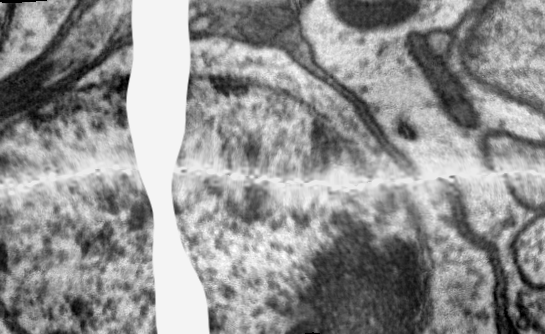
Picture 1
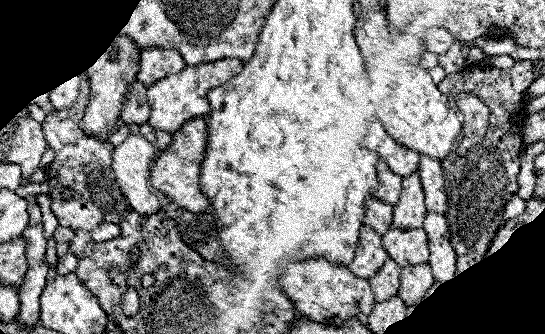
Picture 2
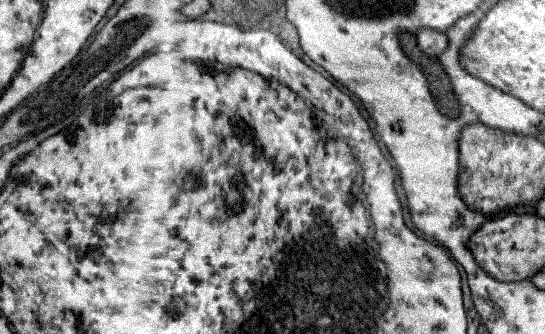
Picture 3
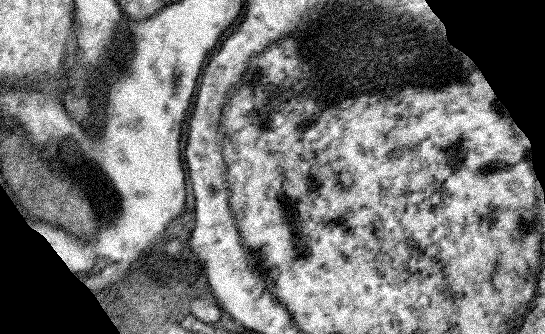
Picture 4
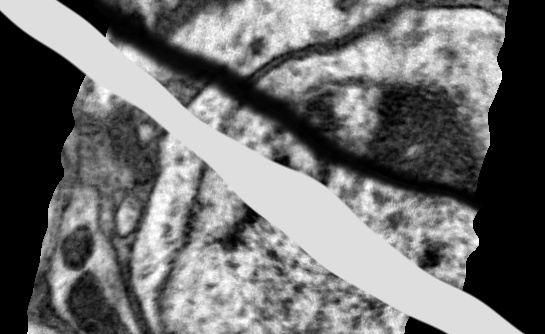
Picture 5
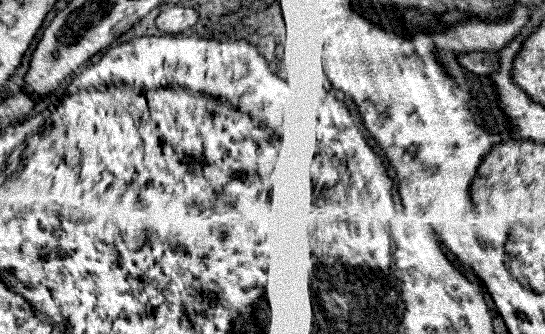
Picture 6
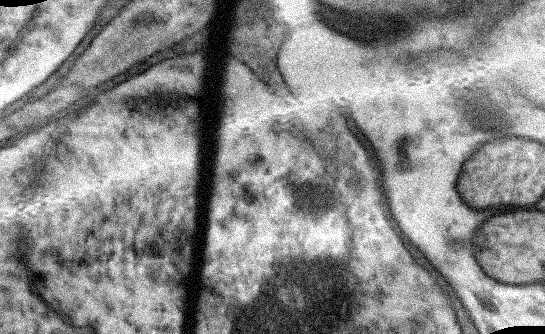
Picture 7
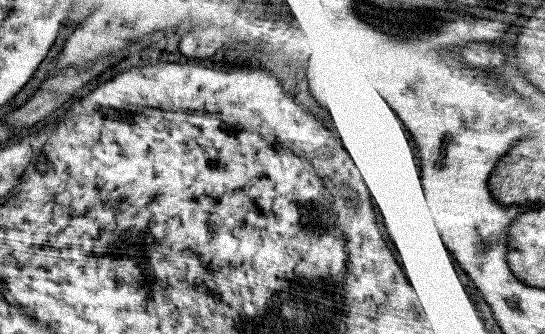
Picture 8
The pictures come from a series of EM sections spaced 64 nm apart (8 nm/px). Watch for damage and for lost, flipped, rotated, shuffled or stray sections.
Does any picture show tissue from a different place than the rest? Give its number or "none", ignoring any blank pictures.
2

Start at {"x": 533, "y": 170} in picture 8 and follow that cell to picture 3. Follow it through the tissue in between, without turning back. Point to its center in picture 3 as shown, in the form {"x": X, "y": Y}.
{"x": 492, "y": 171}

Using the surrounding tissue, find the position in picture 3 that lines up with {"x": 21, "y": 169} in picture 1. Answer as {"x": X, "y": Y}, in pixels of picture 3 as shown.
{"x": 34, "y": 183}

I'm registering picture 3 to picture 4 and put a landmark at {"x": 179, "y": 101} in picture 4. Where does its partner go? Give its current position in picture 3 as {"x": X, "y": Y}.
{"x": 385, "y": 123}

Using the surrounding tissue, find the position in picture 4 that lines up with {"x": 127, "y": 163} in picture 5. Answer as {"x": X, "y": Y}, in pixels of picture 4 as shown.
{"x": 172, "y": 278}

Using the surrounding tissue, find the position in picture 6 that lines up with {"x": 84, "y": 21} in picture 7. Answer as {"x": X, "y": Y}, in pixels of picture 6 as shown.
{"x": 34, "y": 13}

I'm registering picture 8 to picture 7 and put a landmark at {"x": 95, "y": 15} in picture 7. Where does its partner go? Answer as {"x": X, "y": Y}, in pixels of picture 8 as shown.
{"x": 67, "y": 14}

